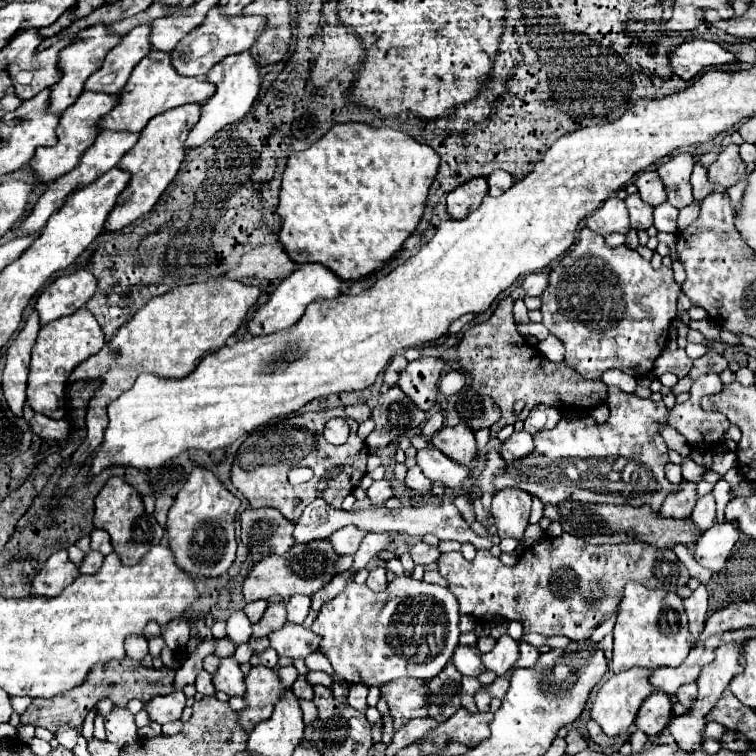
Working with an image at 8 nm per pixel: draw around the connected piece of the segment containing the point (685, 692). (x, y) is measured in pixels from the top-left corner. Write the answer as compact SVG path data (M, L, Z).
M689 683L689 685L683 685L679 687L679 693L677 693L677 701L685 707L691 705L691 701L697 697L697 683Z

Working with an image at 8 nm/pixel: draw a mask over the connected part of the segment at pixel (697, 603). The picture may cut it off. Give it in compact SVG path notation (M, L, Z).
M699 585L693 595L689 599L685 599L685 613L689 617L689 631L691 637L689 641L695 643L705 627L705 619L707 619L707 589L705 585Z

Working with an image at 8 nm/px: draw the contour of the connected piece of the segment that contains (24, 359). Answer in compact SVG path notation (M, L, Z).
M33 311L29 319L25 321L23 331L19 331L17 337L11 341L11 345L7 347L7 361L5 361L5 371L3 371L3 395L13 415L17 417L23 417L29 359L31 359L31 349L37 341L39 329L41 329L39 315Z

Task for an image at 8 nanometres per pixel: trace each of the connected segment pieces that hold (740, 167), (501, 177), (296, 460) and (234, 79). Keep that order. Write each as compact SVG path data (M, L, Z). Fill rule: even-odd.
M731 143L723 153L719 153L717 161L707 167L707 179L715 185L715 191L727 191L745 177L745 171L747 165L739 157L739 147Z
M495 171L487 177L487 181L489 181L489 195L495 195L495 197L505 193L515 183L507 171Z
M335 407L335 409L325 409L325 411L317 411L317 413L299 413L299 415L291 415L285 417L283 421L273 421L267 423L265 427L255 429L239 447L233 467L231 467L231 483L243 493L243 497L249 501L251 507L275 507L279 509L289 521L297 523L303 509L318 497L323 497L331 507L341 507L343 499L359 485L361 477L367 471L367 455L369 455L369 447L365 445L363 439L359 439L357 435L357 421L349 419L351 425L351 435L349 441L341 447L329 445L323 437L323 427L329 419L333 417L343 417L347 419L343 407ZM297 465L307 465L315 471L313 479L303 483L303 485L289 485L287 481L287 473L297 467ZM331 467L341 467L343 471L329 481L327 491L315 491L315 485L319 483L319 479L325 475L325 471L329 471ZM295 499L301 499L299 505L295 505Z
M249 51L245 53L239 53L239 55L231 55L231 57L225 57L219 65L215 65L207 75L205 79L215 85L215 95L203 103L201 107L201 117L199 121L195 123L195 127L191 129L189 137L187 137L187 149L197 149L199 145L203 145L205 141L209 141L217 131L221 131L225 125L229 123L235 123L239 121L253 105L253 101L257 99L259 95L259 83L261 83L261 77L259 77L259 67L255 65L253 57L249 55Z

